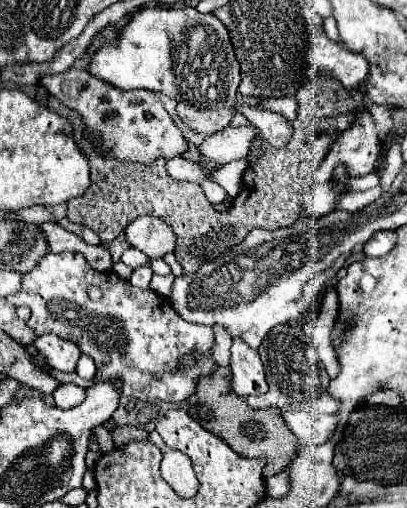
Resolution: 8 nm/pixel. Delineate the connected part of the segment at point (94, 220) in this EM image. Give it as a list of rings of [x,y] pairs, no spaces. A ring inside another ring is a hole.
[[[319,75],[317,79],[309,79],[299,91],[297,91],[299,111],[297,119],[293,122],[294,133],[291,141],[283,149],[273,149],[261,135],[257,137],[261,155],[257,161],[253,161],[253,167],[247,167],[243,175],[243,187],[241,193],[235,197],[233,207],[227,213],[217,213],[207,197],[203,195],[201,187],[197,183],[177,181],[169,177],[165,171],[163,161],[159,161],[157,167],[145,169],[145,167],[133,167],[133,163],[115,163],[113,159],[101,157],[89,141],[83,139],[83,125],[75,111],[65,107],[59,99],[49,95],[47,107],[61,117],[69,119],[73,125],[73,137],[89,159],[91,167],[91,185],[85,191],[83,197],[75,197],[67,201],[67,219],[71,223],[85,225],[93,229],[101,243],[113,241],[119,233],[125,231],[125,227],[141,215],[153,215],[163,219],[177,237],[175,257],[181,263],[183,271],[197,271],[199,265],[203,265],[209,259],[217,259],[225,251],[233,249],[237,243],[245,239],[249,229],[253,227],[285,227],[289,223],[295,223],[301,219],[301,201],[297,190],[297,175],[309,175],[315,171],[317,161],[325,157],[325,151],[329,149],[329,143],[335,141],[335,137],[347,129],[347,125],[339,123],[353,123],[355,119],[355,107],[363,105],[361,91],[359,89],[345,89],[337,79],[329,75]]]

